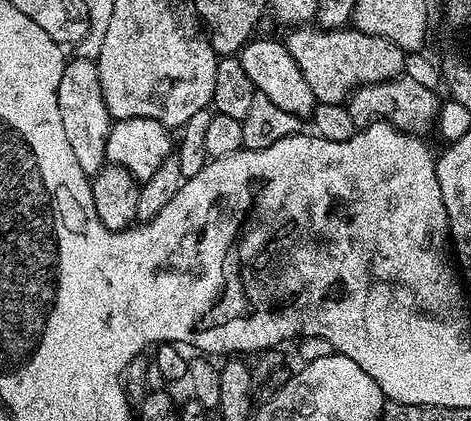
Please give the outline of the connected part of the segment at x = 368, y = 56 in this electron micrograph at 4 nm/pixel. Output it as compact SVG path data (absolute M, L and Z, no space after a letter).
M296 26L286 36L290 58L298 62L302 78L314 90L317 104L344 104L362 86L395 80L406 68L406 53L381 36L359 32L351 26L325 30L319 26Z

